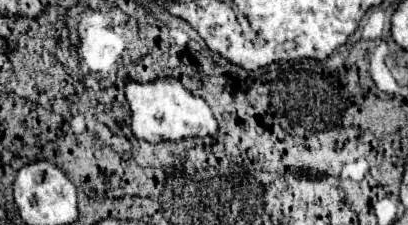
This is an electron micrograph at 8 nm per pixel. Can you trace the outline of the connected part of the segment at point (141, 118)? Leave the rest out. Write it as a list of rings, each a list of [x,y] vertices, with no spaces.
[[[175,78],[153,80],[147,84],[129,82],[125,86],[125,96],[131,106],[131,130],[141,140],[161,142],[161,140],[181,140],[187,136],[217,134],[217,120],[213,118],[213,112],[207,106],[207,102],[187,92],[183,84]]]

